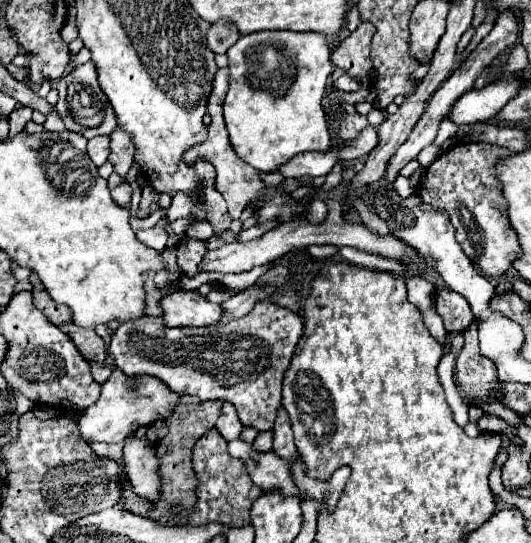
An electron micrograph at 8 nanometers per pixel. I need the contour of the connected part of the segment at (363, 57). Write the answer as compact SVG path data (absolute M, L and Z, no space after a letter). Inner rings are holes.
M362 21L354 33L350 33L344 41L340 41L332 49L332 63L336 67L346 69L352 77L362 81L370 81L372 65L370 65L370 41L374 35L374 25Z

